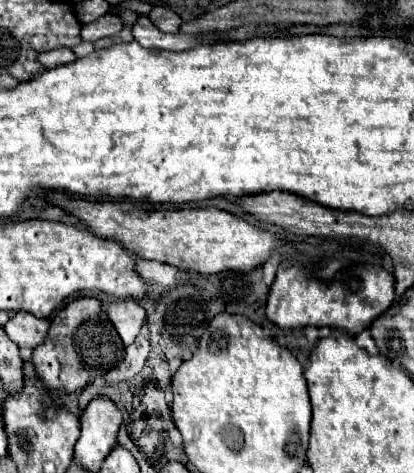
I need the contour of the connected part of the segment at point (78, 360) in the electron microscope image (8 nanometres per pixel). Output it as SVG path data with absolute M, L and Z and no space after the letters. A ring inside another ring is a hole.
M75 298L55 314L45 342L33 352L33 366L43 384L47 384L47 390L55 392L63 386L69 392L77 392L97 374L113 370L123 360L123 354L125 346L107 318L103 304L97 298Z

